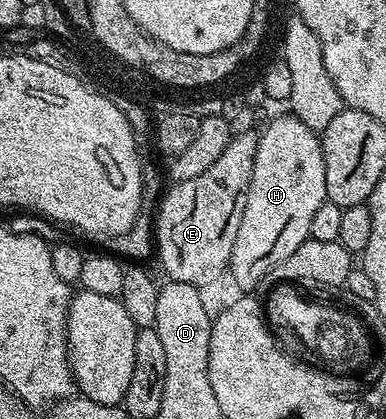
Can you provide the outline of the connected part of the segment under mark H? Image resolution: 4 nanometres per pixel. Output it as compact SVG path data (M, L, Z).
M285 116L276 118L266 130L261 130L258 138L250 190L228 266L229 276L234 276L242 291L254 291L261 277L269 278L280 262L307 241L312 215L328 200L321 136L300 123L298 117Z

